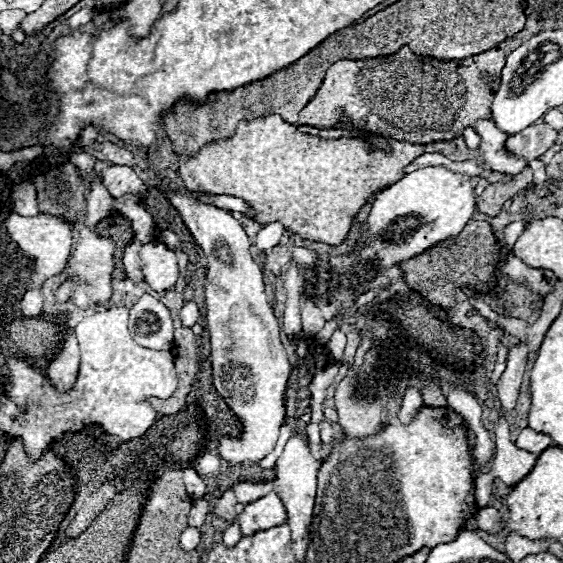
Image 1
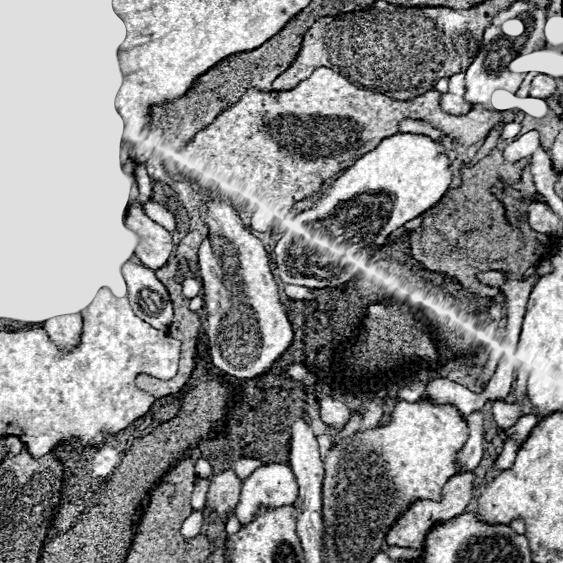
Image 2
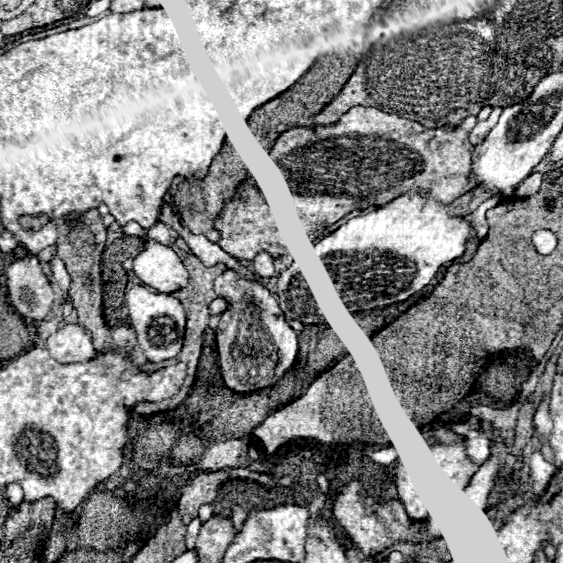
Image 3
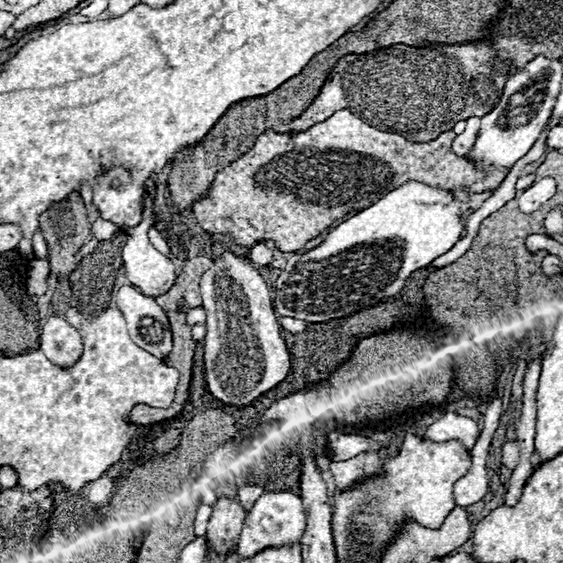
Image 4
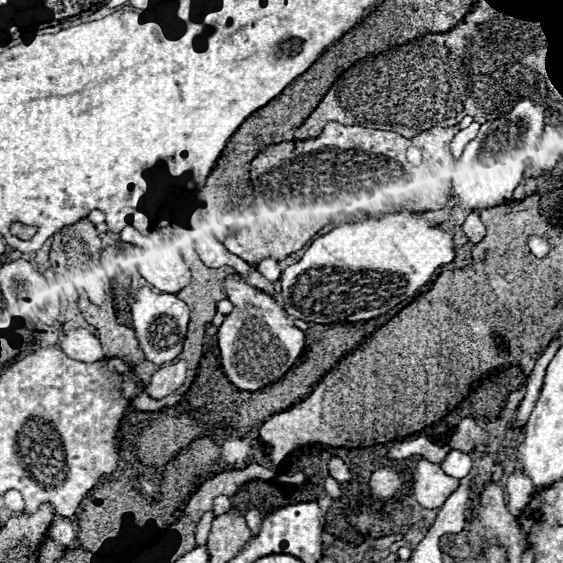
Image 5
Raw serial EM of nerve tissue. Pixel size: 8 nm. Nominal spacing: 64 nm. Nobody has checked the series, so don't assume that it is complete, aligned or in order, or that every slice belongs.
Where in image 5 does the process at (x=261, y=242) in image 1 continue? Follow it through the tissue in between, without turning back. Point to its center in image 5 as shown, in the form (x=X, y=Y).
(x=270, y=268)

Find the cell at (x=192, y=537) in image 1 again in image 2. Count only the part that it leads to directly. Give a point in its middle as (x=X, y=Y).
(x=192, y=526)

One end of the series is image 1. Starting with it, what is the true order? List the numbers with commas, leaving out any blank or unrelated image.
1, 2, 4, 3, 5

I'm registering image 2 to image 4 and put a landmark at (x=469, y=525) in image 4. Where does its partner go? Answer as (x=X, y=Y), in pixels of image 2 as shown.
(x=466, y=492)

